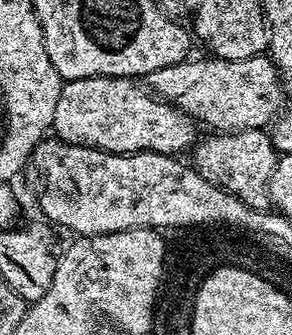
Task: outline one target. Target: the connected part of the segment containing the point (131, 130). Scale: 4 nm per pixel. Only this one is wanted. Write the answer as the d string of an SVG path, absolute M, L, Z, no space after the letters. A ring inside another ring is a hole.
M87 77L61 84L51 132L71 145L85 145L107 153L180 155L183 149L193 148L198 137L196 129L197 122L191 117L160 100L133 78Z

